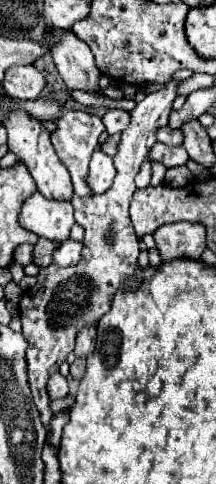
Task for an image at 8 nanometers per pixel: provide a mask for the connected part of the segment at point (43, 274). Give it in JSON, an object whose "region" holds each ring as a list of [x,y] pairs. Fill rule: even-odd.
{"region":[[[171,79],[163,89],[149,93],[137,107],[131,111],[131,125],[121,135],[119,153],[113,157],[117,167],[117,177],[109,191],[83,199],[73,197],[75,221],[85,227],[83,253],[77,265],[57,267],[49,265],[39,271],[37,283],[33,289],[23,293],[19,303],[19,317],[23,323],[23,337],[27,339],[27,377],[33,393],[33,401],[41,413],[41,421],[49,427],[53,413],[49,411],[47,397],[47,379],[59,371],[59,365],[75,349],[77,333],[85,327],[93,327],[99,319],[111,309],[113,295],[117,289],[135,283],[139,239],[131,225],[129,205],[135,193],[135,175],[141,169],[141,163],[149,159],[149,151],[155,145],[155,129],[167,125],[173,101],[177,99],[177,89],[181,81]]]}

